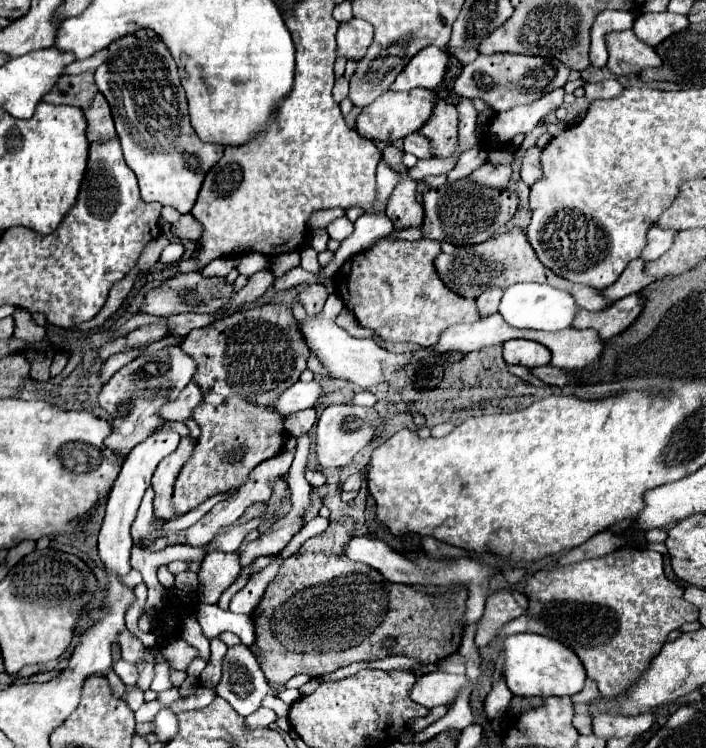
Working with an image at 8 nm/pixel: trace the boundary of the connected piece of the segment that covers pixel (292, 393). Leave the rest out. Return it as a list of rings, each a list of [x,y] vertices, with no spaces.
[[[316,380],[308,382],[308,384],[306,382],[296,382],[290,388],[286,388],[286,392],[276,396],[268,404],[268,408],[276,410],[282,416],[288,416],[288,414],[312,408],[320,396],[322,396],[322,388]]]

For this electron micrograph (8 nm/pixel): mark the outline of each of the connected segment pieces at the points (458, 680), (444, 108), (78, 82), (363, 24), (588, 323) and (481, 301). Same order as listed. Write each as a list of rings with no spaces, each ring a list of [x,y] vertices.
[[[442,670],[426,672],[412,686],[410,700],[424,706],[424,708],[446,706],[448,702],[456,700],[460,688],[466,686],[466,682],[468,682],[466,676],[448,674],[448,672],[442,672]]]
[[[438,100],[434,116],[422,126],[420,134],[430,138],[434,158],[450,158],[458,144],[458,114],[456,106]]]
[[[82,72],[78,76],[62,76],[56,88],[44,96],[48,104],[70,104],[78,108],[90,108],[98,86],[94,82],[94,72]]]
[[[352,18],[344,24],[340,24],[338,48],[336,48],[338,56],[344,56],[346,60],[358,62],[366,54],[368,46],[372,44],[372,36],[374,36],[374,28],[366,20]]]
[[[630,294],[598,312],[580,310],[572,326],[574,328],[594,328],[604,340],[608,340],[624,332],[638,318],[642,308],[644,308],[644,300],[640,298],[640,294]]]
[[[486,288],[480,296],[478,296],[478,310],[480,310],[480,316],[488,316],[488,314],[494,314],[498,312],[498,304],[500,304],[500,298],[504,294],[506,288]]]

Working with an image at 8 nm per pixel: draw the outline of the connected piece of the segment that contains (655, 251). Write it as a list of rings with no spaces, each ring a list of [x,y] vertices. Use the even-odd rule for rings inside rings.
[[[654,224],[648,230],[648,246],[642,252],[642,260],[650,262],[650,260],[660,258],[672,246],[674,236],[676,236],[676,230],[672,230],[672,228],[660,228],[658,224]]]

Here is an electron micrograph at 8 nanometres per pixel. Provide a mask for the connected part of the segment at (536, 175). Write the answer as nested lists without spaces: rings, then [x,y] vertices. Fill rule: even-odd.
[[[532,146],[532,148],[528,148],[524,152],[520,176],[522,176],[522,182],[528,184],[528,186],[542,178],[542,170],[540,170],[540,148],[538,146]]]

